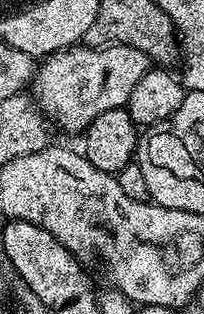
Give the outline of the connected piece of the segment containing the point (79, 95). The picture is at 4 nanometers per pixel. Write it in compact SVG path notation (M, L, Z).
M78 44L51 54L36 67L31 97L61 130L80 135L103 112L129 105L135 84L151 69L149 57L130 46L86 46Z

